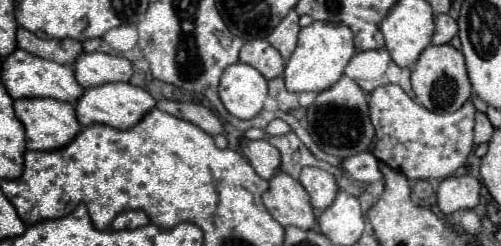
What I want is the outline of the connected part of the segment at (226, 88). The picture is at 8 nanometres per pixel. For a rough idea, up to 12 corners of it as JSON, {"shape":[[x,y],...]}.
{"shape":[[229,65],[219,97],[237,119],[265,103],[267,79],[251,65]]}

